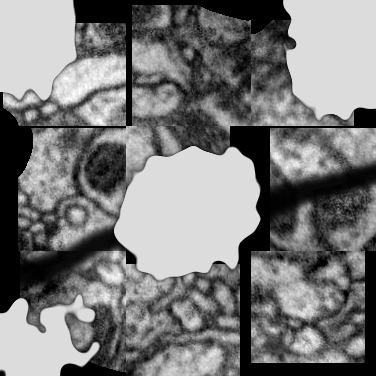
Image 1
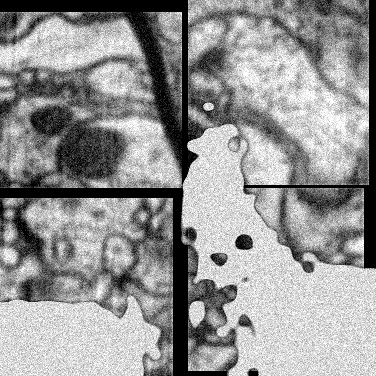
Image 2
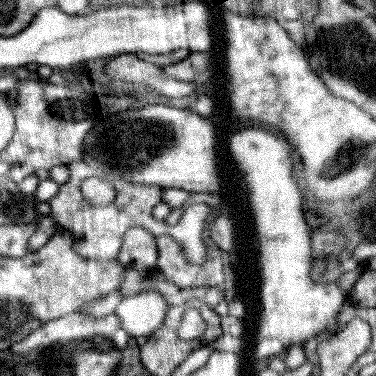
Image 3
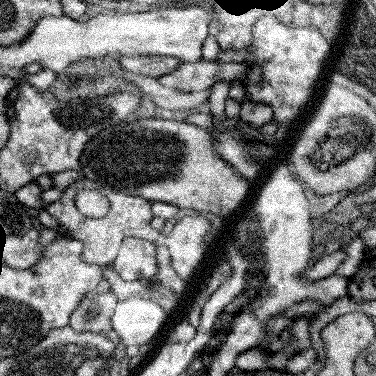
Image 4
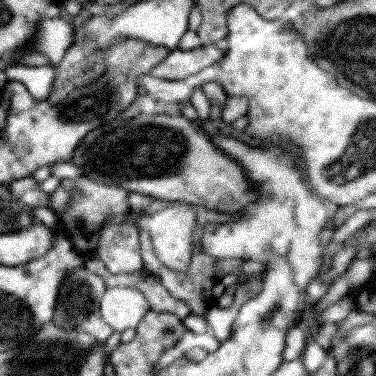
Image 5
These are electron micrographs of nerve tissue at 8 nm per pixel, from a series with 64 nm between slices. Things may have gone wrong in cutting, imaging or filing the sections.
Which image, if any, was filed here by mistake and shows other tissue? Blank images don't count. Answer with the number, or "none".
none

